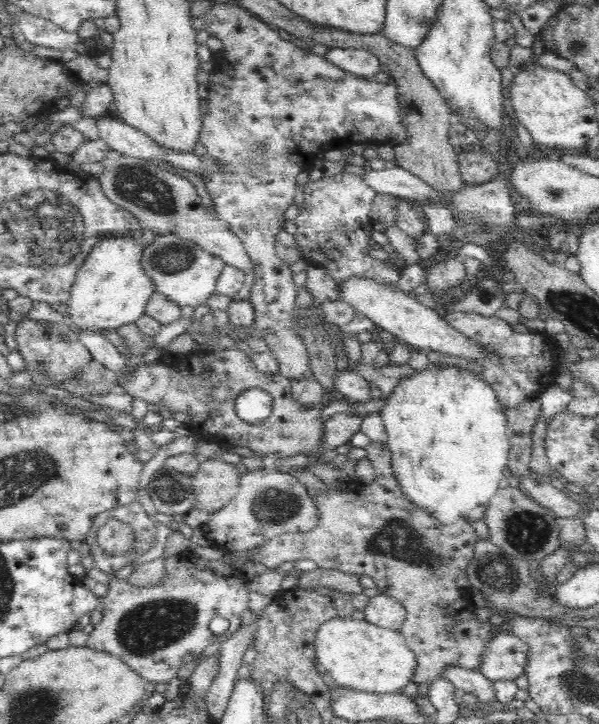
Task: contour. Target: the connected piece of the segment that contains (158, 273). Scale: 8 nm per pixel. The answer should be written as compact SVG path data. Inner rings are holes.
M158 235L156 240L144 245L140 252L140 267L148 280L152 281L152 292L164 296L164 299L170 300L180 309L185 306L197 309L199 306L206 305L206 301L215 293L216 280L220 276L222 267L225 265L220 258L206 252L195 242L176 235Z

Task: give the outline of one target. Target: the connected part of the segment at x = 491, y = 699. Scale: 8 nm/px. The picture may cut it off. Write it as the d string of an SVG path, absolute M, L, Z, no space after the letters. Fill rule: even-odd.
M452 667L447 670L445 676L447 676L447 679L455 686L455 688L461 688L464 692L470 692L470 694L477 696L479 702L493 705L499 701L497 699L495 683L488 680L488 678L486 678L480 671Z

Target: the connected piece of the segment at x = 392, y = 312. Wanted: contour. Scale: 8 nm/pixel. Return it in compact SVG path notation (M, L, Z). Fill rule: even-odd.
M352 274L337 283L339 299L352 306L356 313L364 314L373 320L380 328L391 332L400 342L412 344L417 349L426 352L434 351L465 358L480 358L480 347L472 346L464 336L452 330L452 327L441 318L435 310L423 306L412 293L398 288L398 280L379 280L375 276L358 276Z

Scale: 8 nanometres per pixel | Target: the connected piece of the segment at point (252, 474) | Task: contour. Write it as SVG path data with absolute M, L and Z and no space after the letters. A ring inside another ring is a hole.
M263 465L250 468L246 474L239 478L239 491L232 504L219 510L210 516L208 523L202 526L207 538L213 547L229 553L232 551L250 552L263 546L268 540L282 537L286 534L312 532L320 524L320 509L316 503L316 497L312 496L307 486L304 486L295 476L288 471L268 469Z

